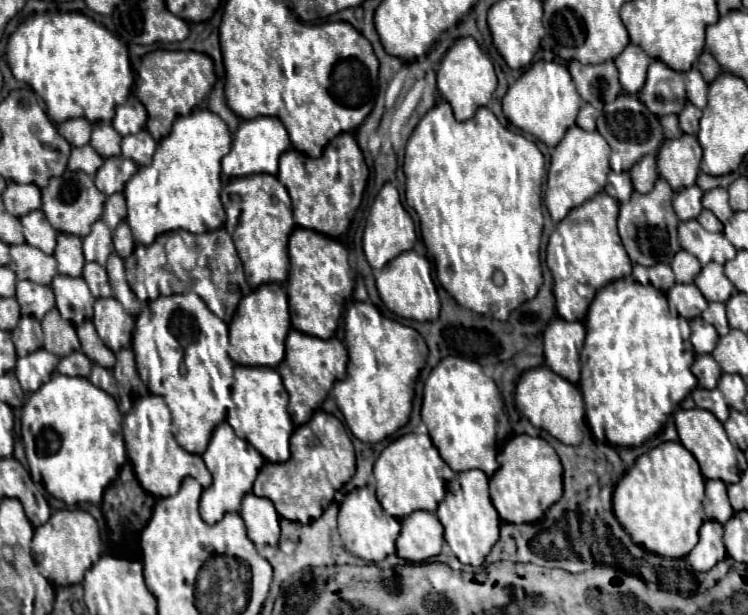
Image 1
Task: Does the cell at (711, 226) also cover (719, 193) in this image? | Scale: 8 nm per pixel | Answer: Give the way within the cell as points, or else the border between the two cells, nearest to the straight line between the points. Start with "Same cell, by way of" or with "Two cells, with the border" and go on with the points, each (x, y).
Two cells, with the border (703, 209), (713, 212), (716, 215), (716, 218), (718, 218), (718, 220), (720, 220), (720, 222), (723, 223)

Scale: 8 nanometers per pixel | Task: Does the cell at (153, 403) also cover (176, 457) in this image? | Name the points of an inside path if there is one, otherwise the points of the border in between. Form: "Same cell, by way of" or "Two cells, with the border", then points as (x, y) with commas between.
Same cell, by way of (160, 427), (171, 443)

